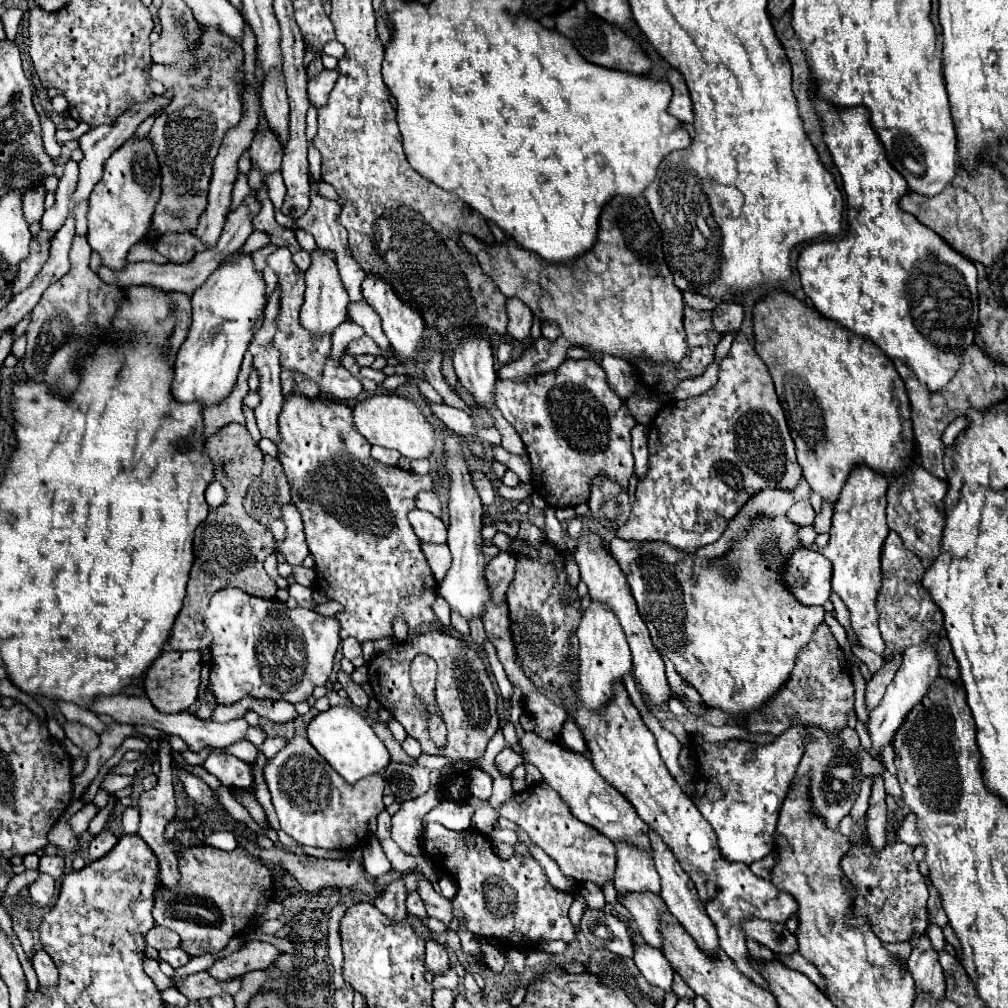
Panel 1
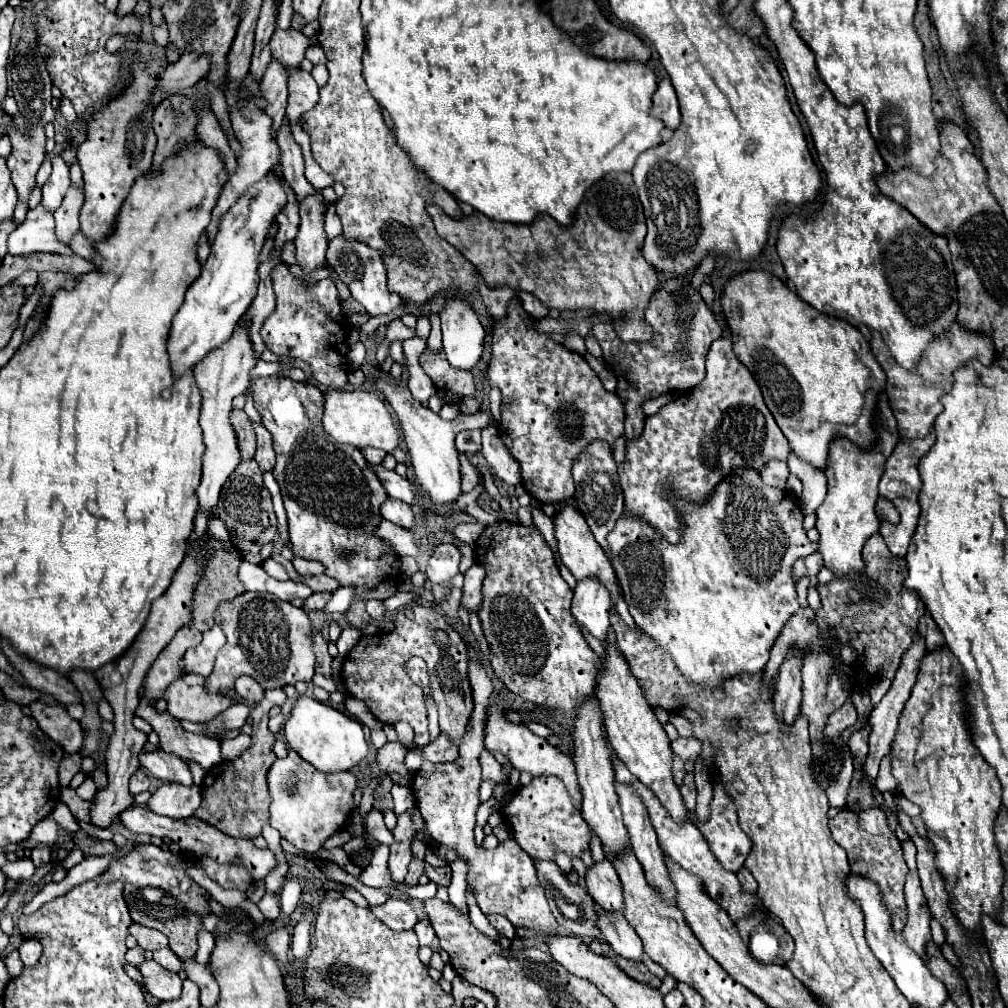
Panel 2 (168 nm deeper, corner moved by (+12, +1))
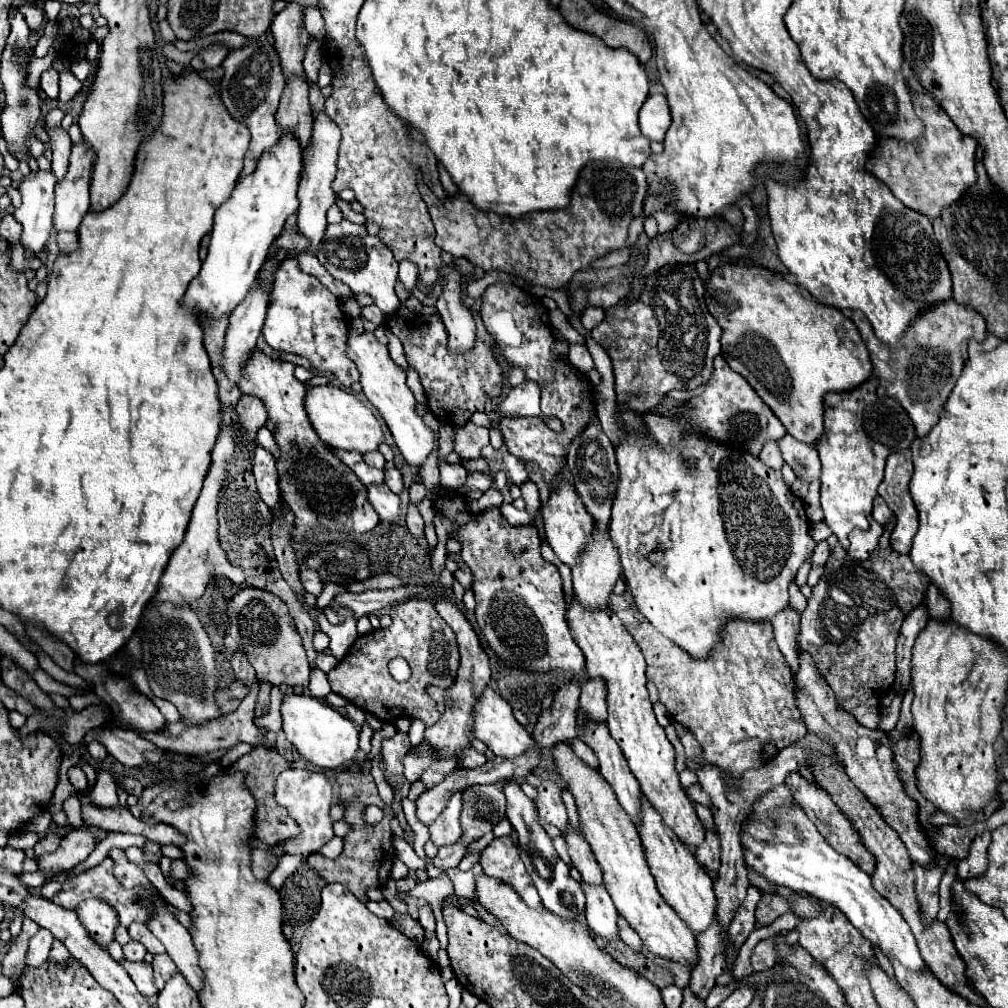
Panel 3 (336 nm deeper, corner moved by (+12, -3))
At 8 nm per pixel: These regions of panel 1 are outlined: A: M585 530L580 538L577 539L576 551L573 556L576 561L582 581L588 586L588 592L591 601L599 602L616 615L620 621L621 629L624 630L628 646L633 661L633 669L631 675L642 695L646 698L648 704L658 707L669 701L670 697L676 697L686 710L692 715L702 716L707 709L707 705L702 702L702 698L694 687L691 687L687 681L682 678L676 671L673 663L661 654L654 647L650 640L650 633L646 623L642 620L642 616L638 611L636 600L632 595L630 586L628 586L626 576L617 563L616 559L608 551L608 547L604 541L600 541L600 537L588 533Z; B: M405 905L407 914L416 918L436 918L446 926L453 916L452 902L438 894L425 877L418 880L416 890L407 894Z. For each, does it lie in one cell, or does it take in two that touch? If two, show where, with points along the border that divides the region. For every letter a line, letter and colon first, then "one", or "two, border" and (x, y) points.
A: two, border (663, 658), (666, 680), (671, 695)
B: two, border (415, 890), (423, 903), (429, 916)

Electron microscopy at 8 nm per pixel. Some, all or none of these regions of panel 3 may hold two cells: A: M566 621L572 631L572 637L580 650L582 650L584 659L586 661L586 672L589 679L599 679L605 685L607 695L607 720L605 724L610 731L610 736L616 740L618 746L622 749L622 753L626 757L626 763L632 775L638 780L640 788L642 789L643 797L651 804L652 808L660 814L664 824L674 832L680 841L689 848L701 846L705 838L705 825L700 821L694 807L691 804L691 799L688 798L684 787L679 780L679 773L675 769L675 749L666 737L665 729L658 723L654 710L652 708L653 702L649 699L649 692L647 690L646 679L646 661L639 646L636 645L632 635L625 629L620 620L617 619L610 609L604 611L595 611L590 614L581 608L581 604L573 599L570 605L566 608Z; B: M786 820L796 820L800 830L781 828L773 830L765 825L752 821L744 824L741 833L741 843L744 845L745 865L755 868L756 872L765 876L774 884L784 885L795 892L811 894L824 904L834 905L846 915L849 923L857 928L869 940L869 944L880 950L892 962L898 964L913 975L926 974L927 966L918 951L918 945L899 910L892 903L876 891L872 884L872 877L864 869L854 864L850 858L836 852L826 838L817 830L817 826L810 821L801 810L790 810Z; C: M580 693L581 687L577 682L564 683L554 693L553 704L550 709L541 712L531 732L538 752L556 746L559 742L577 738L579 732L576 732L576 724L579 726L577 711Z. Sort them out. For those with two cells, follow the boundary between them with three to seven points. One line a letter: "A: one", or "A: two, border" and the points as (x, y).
A: one
B: one
C: one

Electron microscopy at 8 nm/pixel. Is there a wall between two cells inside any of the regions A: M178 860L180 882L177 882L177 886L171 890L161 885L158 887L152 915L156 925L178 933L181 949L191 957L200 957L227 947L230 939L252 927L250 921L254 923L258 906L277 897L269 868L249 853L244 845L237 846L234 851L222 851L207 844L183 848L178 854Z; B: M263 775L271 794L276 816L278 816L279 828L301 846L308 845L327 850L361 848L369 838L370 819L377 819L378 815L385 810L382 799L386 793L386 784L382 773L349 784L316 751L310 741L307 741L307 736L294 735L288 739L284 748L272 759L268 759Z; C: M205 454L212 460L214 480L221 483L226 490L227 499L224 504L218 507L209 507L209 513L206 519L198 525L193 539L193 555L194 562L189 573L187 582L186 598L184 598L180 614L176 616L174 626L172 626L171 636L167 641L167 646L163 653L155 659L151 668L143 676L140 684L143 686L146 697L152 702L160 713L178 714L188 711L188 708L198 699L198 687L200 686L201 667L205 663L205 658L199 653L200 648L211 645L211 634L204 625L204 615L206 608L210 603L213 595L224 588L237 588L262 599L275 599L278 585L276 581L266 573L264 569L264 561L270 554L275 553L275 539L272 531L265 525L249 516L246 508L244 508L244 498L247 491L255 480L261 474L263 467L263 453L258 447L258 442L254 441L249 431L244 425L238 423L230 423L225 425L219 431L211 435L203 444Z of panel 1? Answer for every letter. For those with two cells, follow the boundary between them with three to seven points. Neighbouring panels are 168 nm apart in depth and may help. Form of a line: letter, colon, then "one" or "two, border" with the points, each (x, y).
A: one
B: one
C: two, border (166, 647), (180, 651), (198, 651)

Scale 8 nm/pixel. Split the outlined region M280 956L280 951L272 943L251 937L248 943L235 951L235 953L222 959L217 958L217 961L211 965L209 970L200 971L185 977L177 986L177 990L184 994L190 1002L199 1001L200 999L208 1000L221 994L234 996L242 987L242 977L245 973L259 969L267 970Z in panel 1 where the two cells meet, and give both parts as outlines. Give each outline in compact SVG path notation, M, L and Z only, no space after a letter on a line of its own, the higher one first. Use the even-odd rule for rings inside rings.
M251 937L248 943L235 953L222 959L217 958L209 968L210 976L220 981L243 977L250 971L267 970L280 956L280 951L272 943Z
M209 970L200 971L185 977L177 990L191 1001L208 1000L221 994L234 996L242 987L242 977L220 981L210 976Z

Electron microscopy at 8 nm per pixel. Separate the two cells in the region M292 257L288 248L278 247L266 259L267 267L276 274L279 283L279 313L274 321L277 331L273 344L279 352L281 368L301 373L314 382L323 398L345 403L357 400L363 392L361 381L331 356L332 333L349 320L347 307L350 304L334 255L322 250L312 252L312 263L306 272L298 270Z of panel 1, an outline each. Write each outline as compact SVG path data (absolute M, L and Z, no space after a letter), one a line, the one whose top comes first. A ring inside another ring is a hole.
M278 247L266 259L267 267L276 274L279 283L279 313L274 321L277 331L273 337L273 344L279 352L281 368L301 373L301 376L314 382L323 398L345 403L351 399L357 400L363 392L362 383L348 369L332 359L331 336L321 338L321 342L312 341L308 330L302 327L299 311L305 298L305 272L298 270L292 257L293 253L288 248Z
M316 250L311 253L311 257L310 269L305 272L306 291L299 318L312 341L321 342L321 338L332 336L339 325L349 320L347 307L350 299L342 284L333 253Z

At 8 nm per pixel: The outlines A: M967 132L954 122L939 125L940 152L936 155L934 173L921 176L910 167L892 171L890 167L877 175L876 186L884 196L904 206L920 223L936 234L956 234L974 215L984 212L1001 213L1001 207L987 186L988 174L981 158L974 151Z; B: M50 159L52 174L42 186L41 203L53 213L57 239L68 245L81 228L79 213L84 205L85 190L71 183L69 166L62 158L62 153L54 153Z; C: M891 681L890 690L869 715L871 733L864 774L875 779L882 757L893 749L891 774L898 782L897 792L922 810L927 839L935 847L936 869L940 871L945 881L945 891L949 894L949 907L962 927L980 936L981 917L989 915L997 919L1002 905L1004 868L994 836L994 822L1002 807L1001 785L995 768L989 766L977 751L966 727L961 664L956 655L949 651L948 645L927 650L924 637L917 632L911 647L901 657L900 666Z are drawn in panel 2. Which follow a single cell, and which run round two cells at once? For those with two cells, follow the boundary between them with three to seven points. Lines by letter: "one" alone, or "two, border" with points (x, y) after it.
A: one
B: two, border (71, 183), (63, 194), (61, 202), (53, 212)
C: two, border (927, 650), (918, 662), (915, 682), (898, 718), (898, 726), (890, 746), (891, 748)

